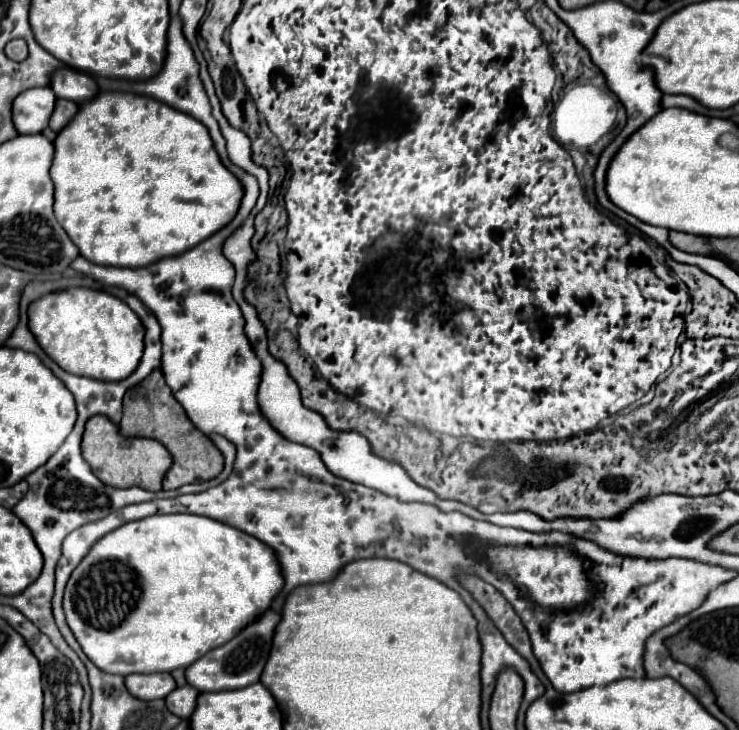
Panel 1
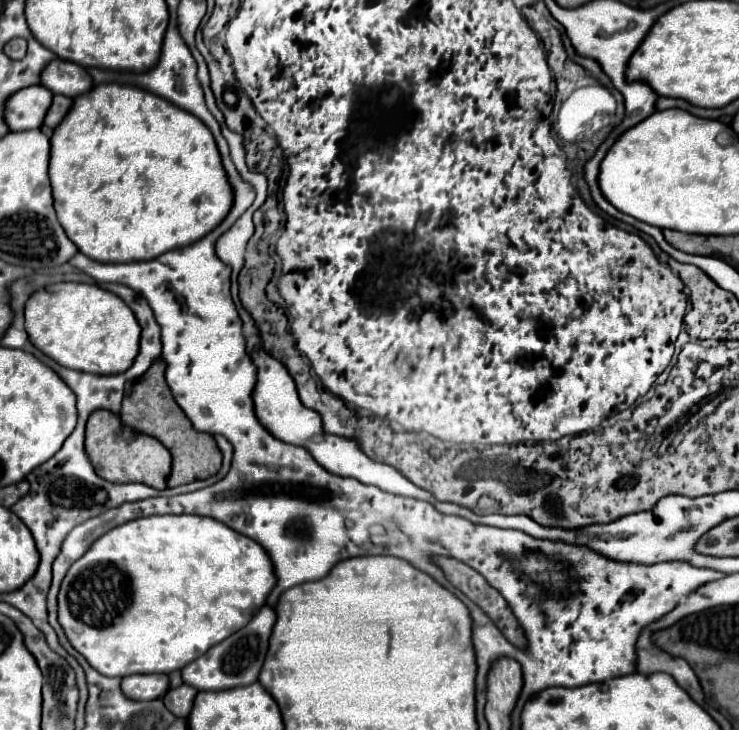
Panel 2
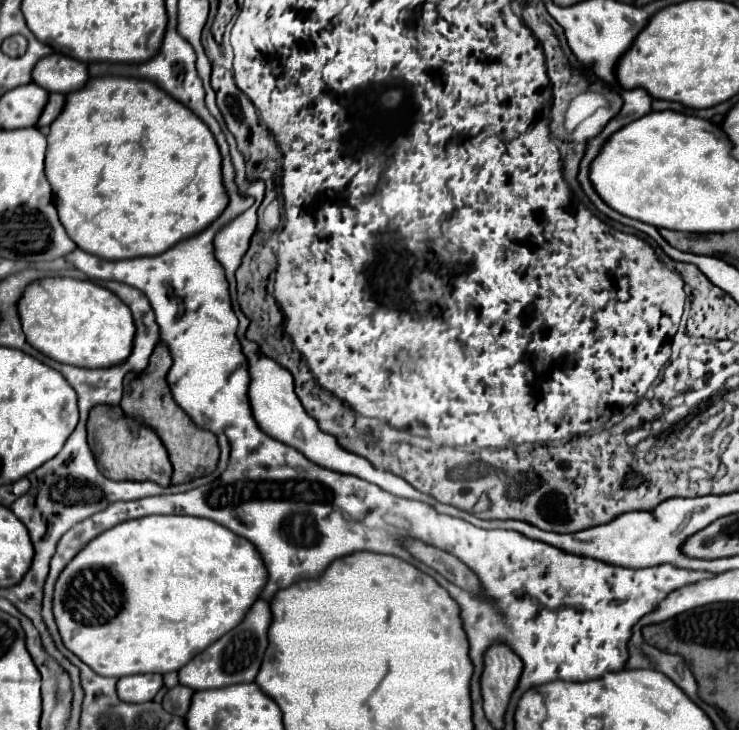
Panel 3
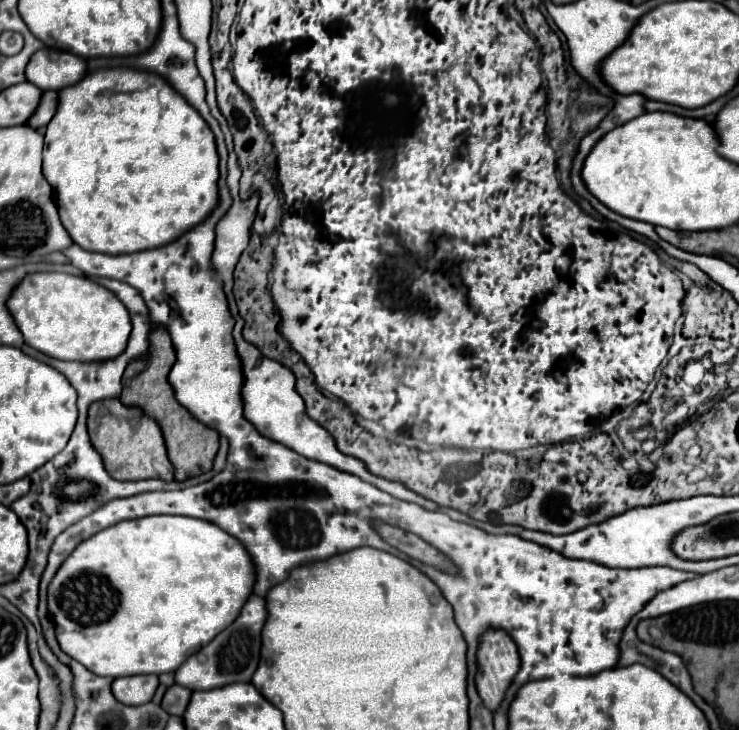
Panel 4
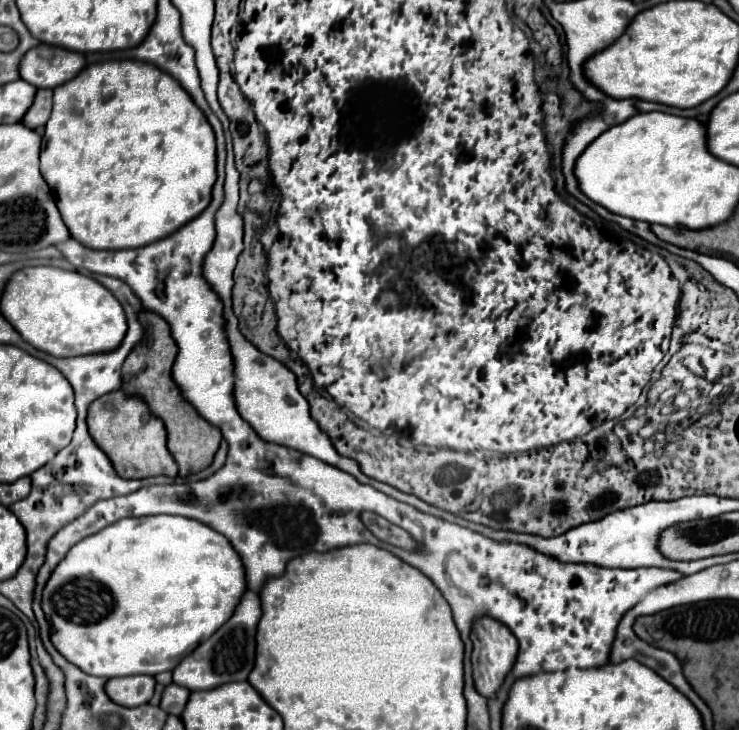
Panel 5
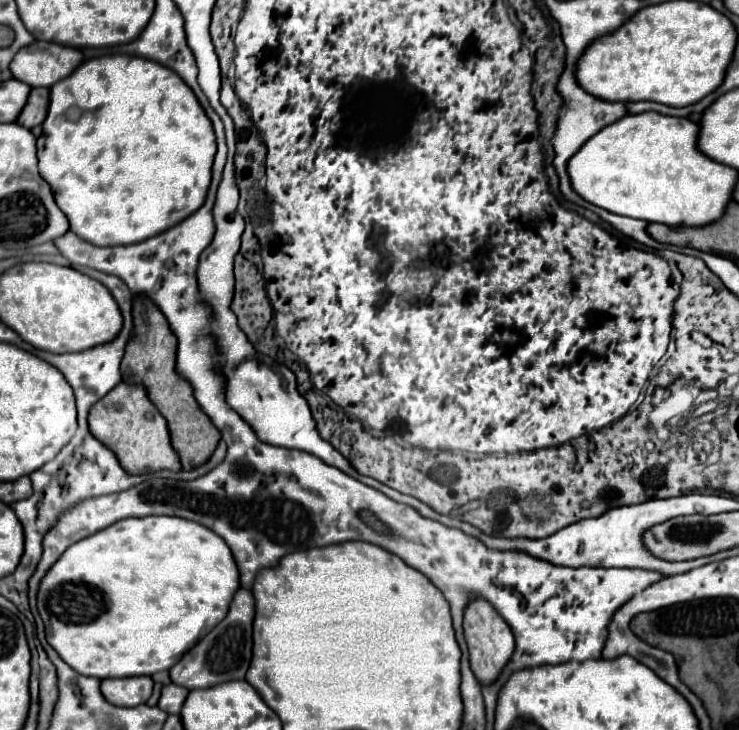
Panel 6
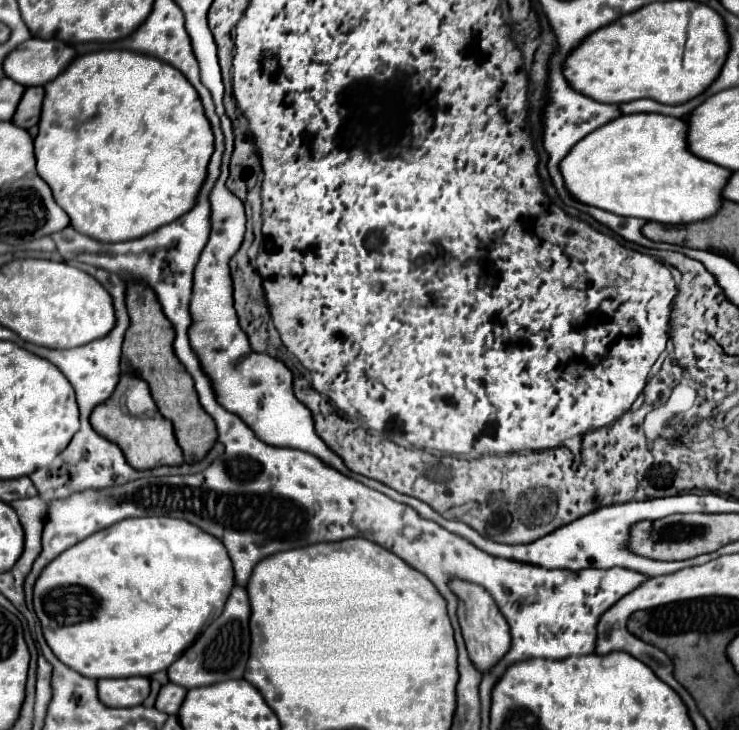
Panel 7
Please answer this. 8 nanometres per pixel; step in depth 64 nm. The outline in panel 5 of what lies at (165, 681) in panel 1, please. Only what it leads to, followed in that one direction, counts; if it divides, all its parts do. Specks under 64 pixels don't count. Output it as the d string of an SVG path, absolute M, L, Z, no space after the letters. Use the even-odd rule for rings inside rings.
M124 676L106 682L106 694L120 706L142 706L154 694L154 676Z

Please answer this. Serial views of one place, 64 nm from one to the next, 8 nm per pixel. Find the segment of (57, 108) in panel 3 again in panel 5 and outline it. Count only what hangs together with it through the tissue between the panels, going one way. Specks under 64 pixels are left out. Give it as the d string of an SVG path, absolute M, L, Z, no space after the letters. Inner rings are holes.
M42 88L36 92L36 98L34 98L34 104L32 108L26 112L22 124L28 126L28 128L38 128L38 126L44 126L52 114L52 96L54 92L50 88Z

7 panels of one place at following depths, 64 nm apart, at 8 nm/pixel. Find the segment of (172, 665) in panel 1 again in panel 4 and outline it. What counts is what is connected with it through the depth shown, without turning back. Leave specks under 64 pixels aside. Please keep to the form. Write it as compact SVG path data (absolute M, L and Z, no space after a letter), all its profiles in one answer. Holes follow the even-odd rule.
M146 516L118 522L84 540L56 572L48 588L48 608L58 628L60 648L98 676L176 672L192 654L226 630L254 592L252 556L222 528L200 518Z

